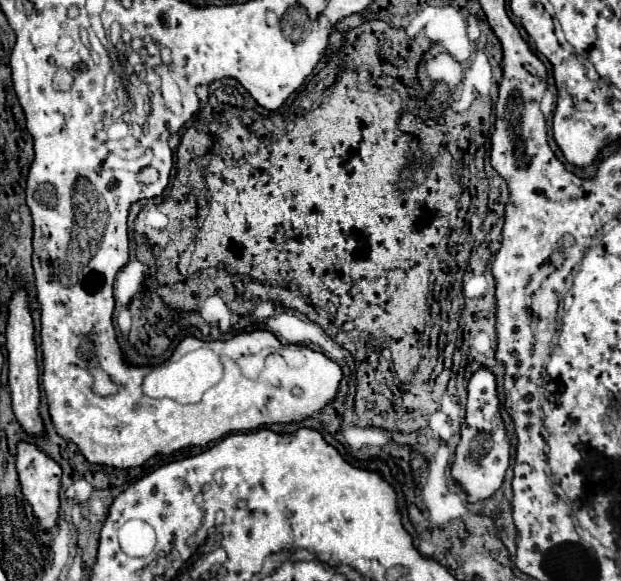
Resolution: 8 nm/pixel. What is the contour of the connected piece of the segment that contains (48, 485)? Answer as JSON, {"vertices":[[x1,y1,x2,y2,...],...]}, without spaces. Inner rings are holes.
{"vertices":[[22,441,22,443,18,443,16,469,18,469,20,483,22,483,22,493,28,499,28,503,32,505,32,513,34,513,40,529,52,531,58,523,58,511,60,511,60,477,62,477,60,465,54,459,50,459,48,455,44,455,32,443]]}

